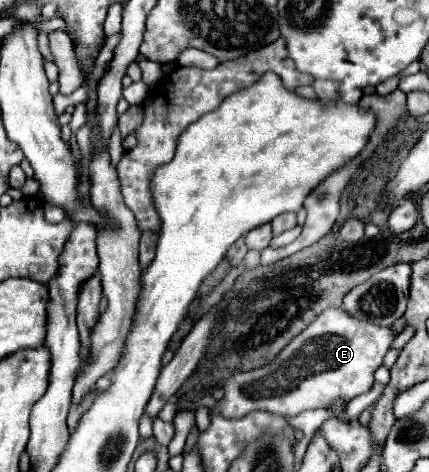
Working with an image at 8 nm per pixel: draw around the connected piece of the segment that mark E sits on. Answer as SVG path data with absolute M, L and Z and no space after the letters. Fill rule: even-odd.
M330 307L296 335L278 353L276 361L252 371L234 373L224 385L224 399L214 409L224 417L244 417L256 409L294 417L308 409L328 409L334 403L350 401L372 389L374 371L382 365L392 341L394 333L390 327L356 321L344 309Z

